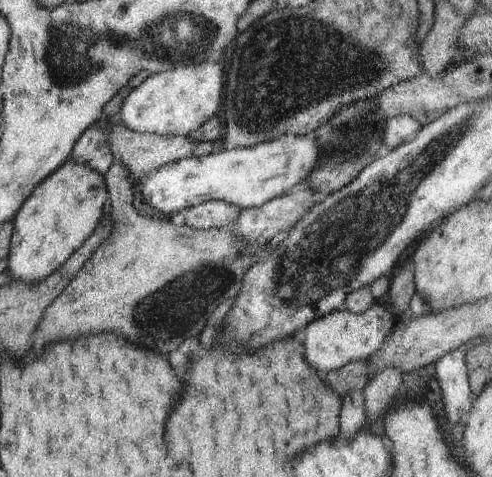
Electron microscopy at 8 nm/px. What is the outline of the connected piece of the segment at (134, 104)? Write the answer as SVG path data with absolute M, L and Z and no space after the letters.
M202 61L184 67L173 67L172 70L162 71L160 74L153 74L124 98L116 119L122 122L126 128L140 133L188 136L194 130L198 130L206 120L221 113L225 85L222 72L222 68L216 64L216 61Z

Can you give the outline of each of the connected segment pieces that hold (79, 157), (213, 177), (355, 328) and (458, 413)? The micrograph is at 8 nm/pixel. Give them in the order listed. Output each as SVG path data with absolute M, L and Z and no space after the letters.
M95 123L87 128L74 145L71 160L86 164L103 175L114 162L114 156L110 152L107 126Z
M284 134L252 148L218 150L198 158L192 155L150 172L137 181L136 191L144 203L162 214L180 212L210 200L228 202L240 209L258 209L280 194L286 194L292 186L306 182L308 174L316 168L316 148L320 150L307 135Z
M375 302L360 314L354 314L346 308L330 312L308 324L304 330L304 352L306 362L316 372L329 373L338 370L350 362L360 362L369 358L382 346L398 324L392 310Z
M456 349L447 352L435 365L435 379L442 390L444 410L454 426L470 412L475 400L468 382L466 356L462 349Z

